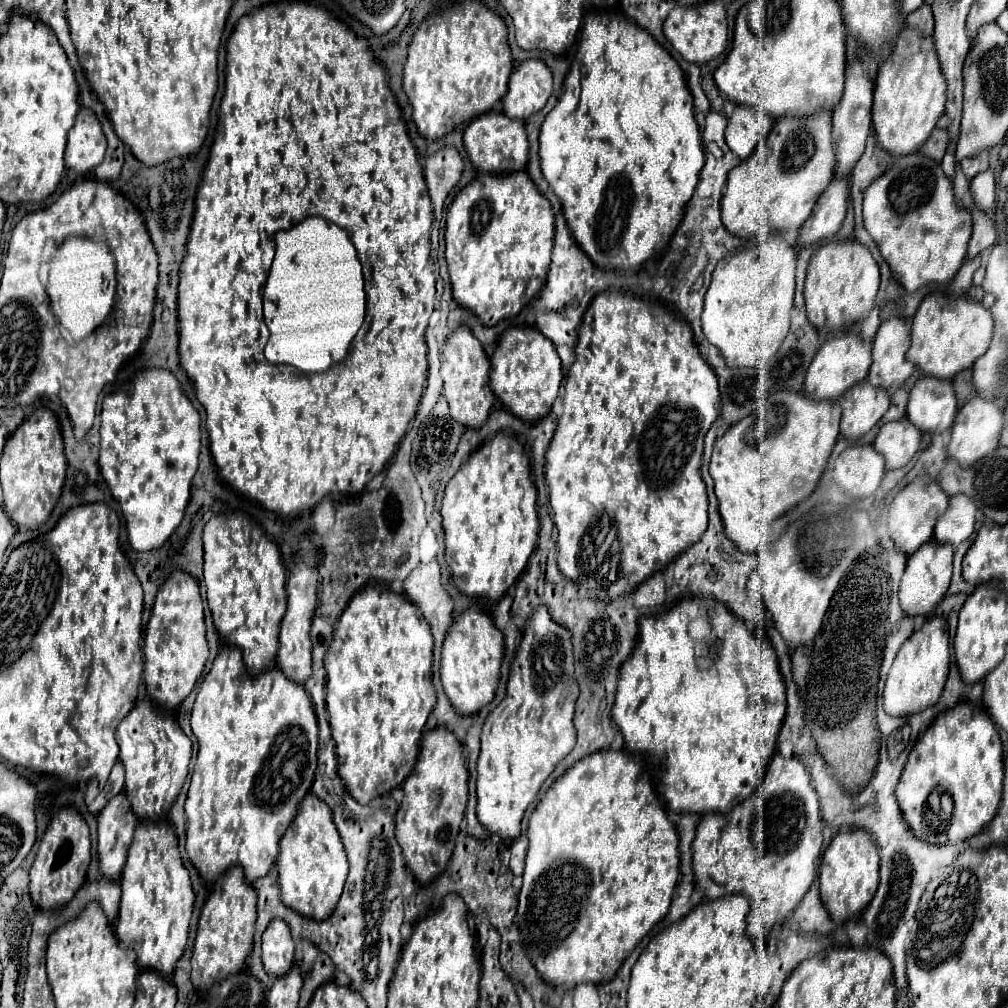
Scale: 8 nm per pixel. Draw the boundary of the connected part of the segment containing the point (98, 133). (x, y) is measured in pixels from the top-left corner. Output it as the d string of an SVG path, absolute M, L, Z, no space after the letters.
M81 106L75 126L69 132L65 166L75 170L77 174L85 174L103 160L105 148L107 148L107 140L101 130L101 124L97 122L95 114L89 108Z

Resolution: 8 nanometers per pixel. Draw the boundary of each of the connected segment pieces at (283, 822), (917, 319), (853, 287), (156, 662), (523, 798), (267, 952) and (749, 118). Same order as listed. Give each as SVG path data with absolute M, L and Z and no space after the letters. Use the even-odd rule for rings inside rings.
M231 646L231 648L225 648L213 660L213 666L211 666L209 674L201 682L201 688L199 688L195 704L193 704L191 728L193 728L193 734L197 736L199 752L197 752L197 760L195 760L195 766L193 766L191 786L189 786L189 794L187 794L187 802L185 802L185 814L187 814L187 844L185 844L185 850L187 850L193 866L199 870L201 878L207 884L213 884L227 868L237 866L237 864L243 866L247 882L253 882L255 878L261 878L263 874L267 874L273 868L273 864L277 860L277 854L279 854L279 840L283 838L289 822L293 820L299 802L305 798L305 794L309 794L311 784L313 784L313 774L315 774L315 768L317 768L319 724L317 724L317 714L313 710L313 704L309 702L309 694L307 694L303 684L289 682L289 678L285 678L285 674L281 674L281 670L277 666L271 666L271 668L263 670L259 676L249 676L249 670L243 664L241 650Z
M939 292L927 294L913 316L909 360L927 376L951 380L961 370L971 368L973 362L981 354L985 354L991 336L993 336L991 310L985 308L981 302L969 296L945 296Z
M857 240L827 242L809 260L805 276L805 304L807 318L815 328L841 328L847 322L857 322L865 318L877 296L879 288L879 268L865 244Z
M175 570L161 584L161 590L157 592L151 618L145 630L143 656L145 656L143 680L149 698L167 712L175 710L193 690L209 656L199 582L191 574Z
M537 606L525 624L521 644L509 666L505 698L487 716L481 732L477 818L491 834L499 834L503 840L519 838L527 806L537 798L557 762L575 746L573 714L577 696L571 634L549 618L547 606Z
M273 922L263 934L263 966L271 976L289 972L293 964L293 938L285 922Z
M735 106L733 114L727 120L725 142L741 158L749 158L755 146L767 138L773 122L769 116L753 110L749 106Z

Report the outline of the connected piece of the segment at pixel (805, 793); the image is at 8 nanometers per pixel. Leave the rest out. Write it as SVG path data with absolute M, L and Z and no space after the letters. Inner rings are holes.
M779 752L773 754L761 784L757 786L755 794L747 798L743 804L733 808L729 814L703 814L701 822L697 826L697 834L693 840L693 872L703 888L705 896L715 900L719 896L727 894L743 894L751 902L751 912L747 920L747 936L753 941L764 942L767 930L781 924L783 918L787 918L793 908L801 902L805 892L815 880L817 868L815 860L821 856L821 816L819 816L819 802L815 796L815 790L811 788L811 778L805 768L805 764L791 756L783 758Z

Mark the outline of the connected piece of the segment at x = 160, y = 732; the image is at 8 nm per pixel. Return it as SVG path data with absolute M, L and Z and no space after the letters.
M141 698L121 720L121 726L117 726L117 742L121 748L119 760L125 766L125 794L133 806L133 812L139 818L167 816L171 804L181 792L193 752L187 734L171 714L157 710L149 698Z

